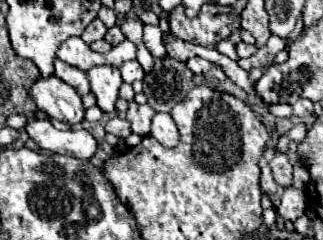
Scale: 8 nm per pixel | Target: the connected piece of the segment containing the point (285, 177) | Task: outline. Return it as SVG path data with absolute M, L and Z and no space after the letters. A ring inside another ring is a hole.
M276 153L276 157L270 161L272 173L274 173L274 181L282 187L290 187L292 185L292 165L288 161L288 157L284 153Z

